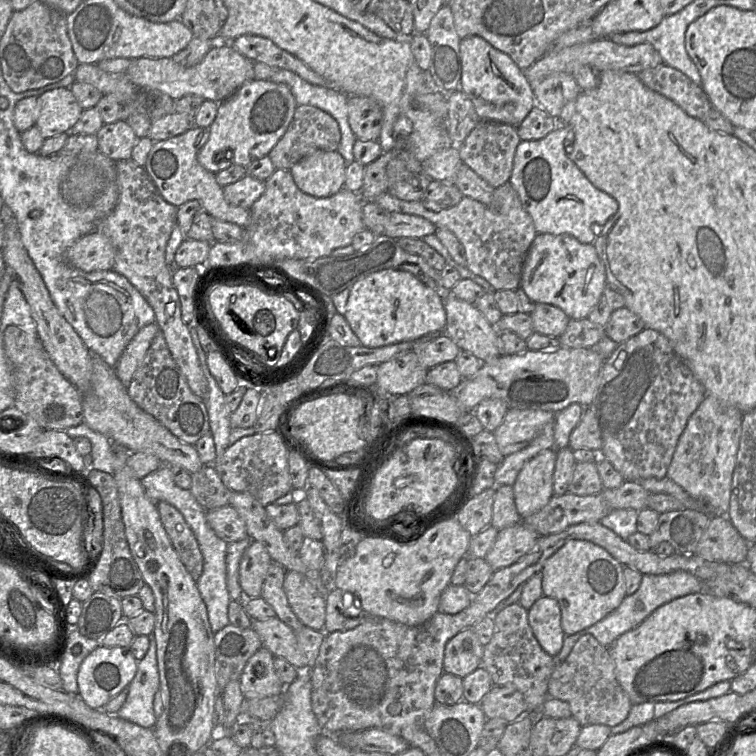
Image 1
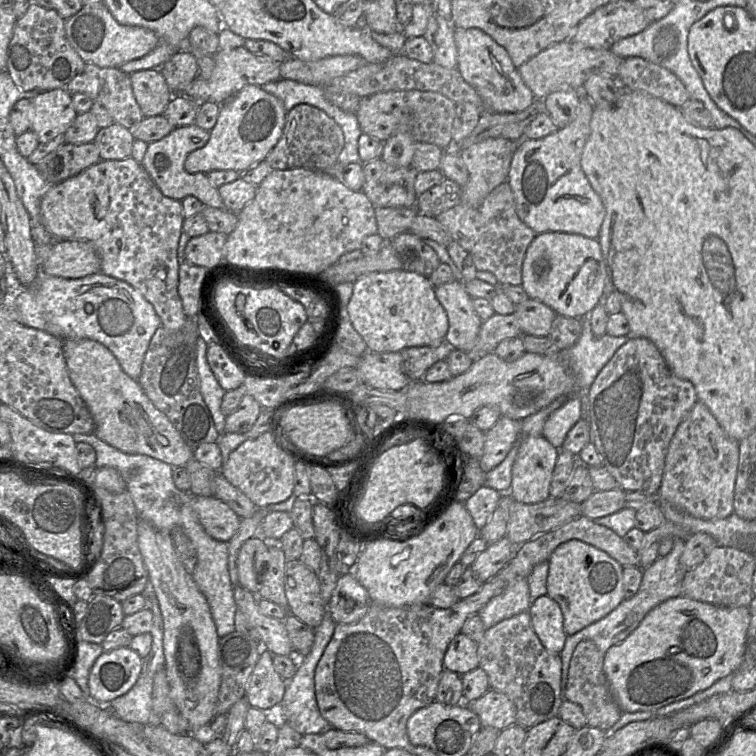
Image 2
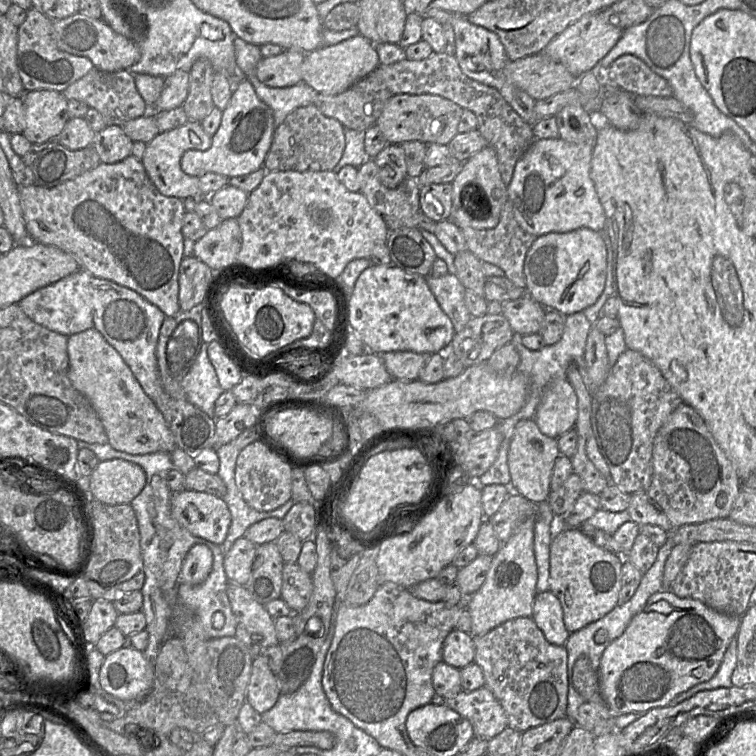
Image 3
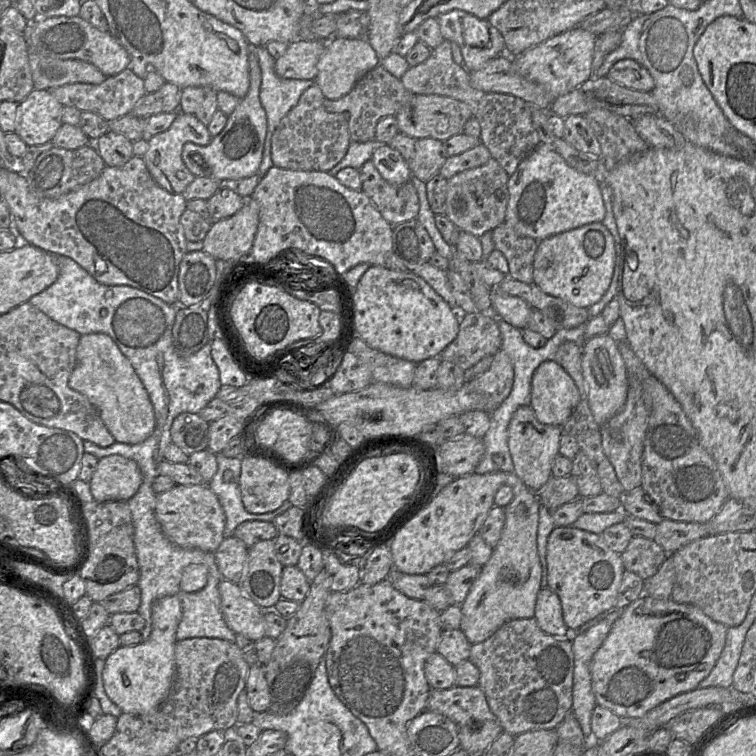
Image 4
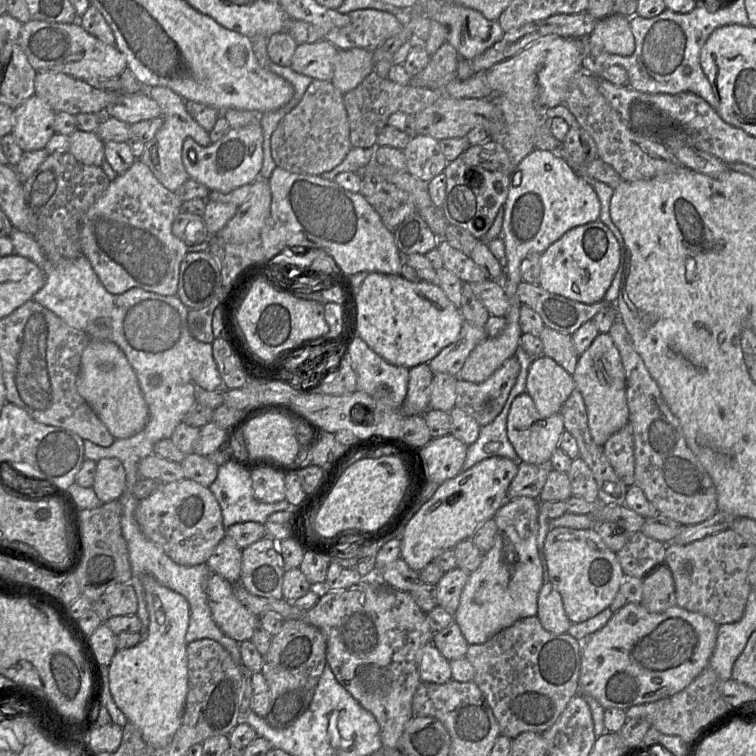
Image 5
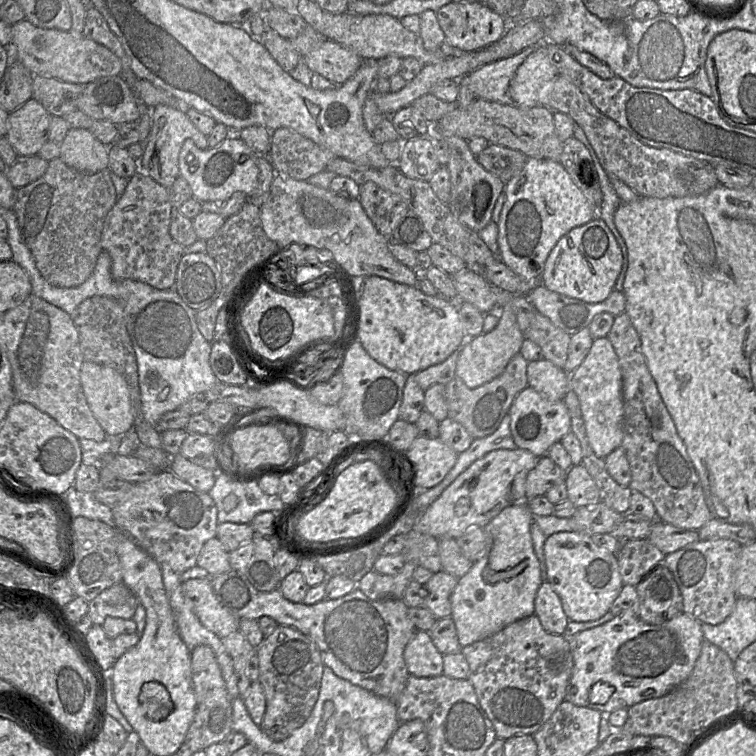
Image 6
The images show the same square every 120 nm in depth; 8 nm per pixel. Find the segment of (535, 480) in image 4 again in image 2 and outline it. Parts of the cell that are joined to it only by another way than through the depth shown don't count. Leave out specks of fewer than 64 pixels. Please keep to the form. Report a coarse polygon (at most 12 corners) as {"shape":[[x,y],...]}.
{"shape":[[543,435],[523,438],[510,496],[548,499],[558,453]]}

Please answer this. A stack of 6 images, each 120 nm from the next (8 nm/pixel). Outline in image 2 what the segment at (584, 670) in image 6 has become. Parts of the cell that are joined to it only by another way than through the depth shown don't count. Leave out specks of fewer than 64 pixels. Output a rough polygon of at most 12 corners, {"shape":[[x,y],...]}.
{"shape":[[683,595],[604,656],[621,711],[733,675],[748,607]]}

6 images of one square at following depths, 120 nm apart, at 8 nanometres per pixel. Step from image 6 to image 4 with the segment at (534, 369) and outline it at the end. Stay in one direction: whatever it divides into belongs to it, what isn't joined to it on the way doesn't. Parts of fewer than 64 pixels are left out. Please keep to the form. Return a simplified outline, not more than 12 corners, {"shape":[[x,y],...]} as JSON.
{"shape":[[557,361],[534,371],[530,405],[540,423],[563,426],[579,401]]}

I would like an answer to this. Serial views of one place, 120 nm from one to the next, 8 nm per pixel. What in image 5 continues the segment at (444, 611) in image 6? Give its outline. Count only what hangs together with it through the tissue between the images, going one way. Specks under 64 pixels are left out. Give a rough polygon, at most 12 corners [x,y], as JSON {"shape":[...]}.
{"shape":[[456,567],[436,585],[438,606],[454,615],[470,573]]}

